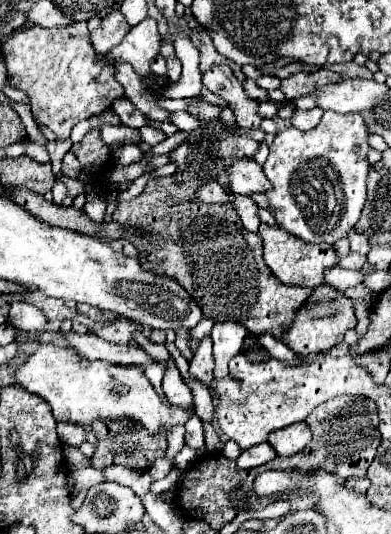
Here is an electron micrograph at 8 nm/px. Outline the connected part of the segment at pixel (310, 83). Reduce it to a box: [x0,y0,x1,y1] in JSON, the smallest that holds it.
[279,68,341,102]

